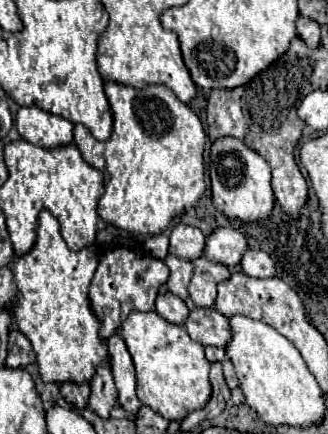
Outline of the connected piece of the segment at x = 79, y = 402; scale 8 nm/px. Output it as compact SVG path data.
M62 383L60 385L60 393L62 397L72 403L74 407L78 409L84 409L88 405L88 397L90 397L90 385L88 383L82 383L82 385L76 385L76 383Z

